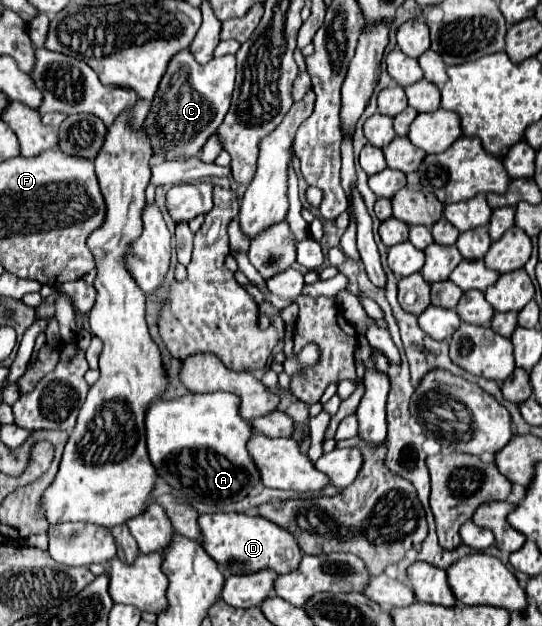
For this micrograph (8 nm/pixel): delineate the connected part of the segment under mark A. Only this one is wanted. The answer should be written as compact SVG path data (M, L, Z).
M189 393L171 401L155 401L145 417L147 449L157 475L189 503L223 507L251 495L261 485L261 475L253 463L247 443L253 427L239 415L239 397L233 393Z

